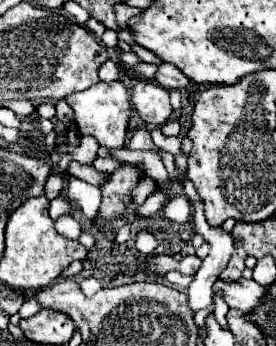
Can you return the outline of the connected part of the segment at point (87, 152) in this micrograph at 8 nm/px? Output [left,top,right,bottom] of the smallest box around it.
[59,135,99,173]

